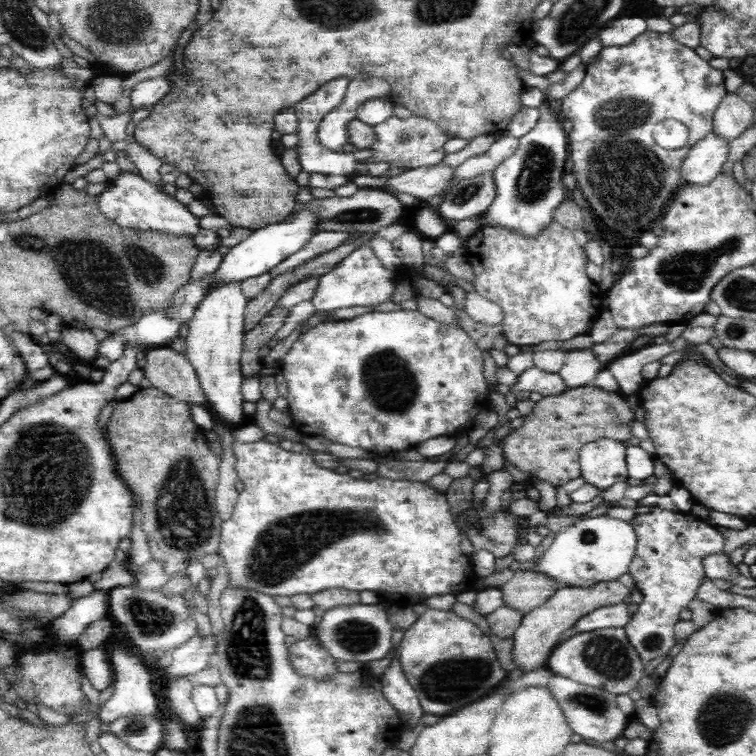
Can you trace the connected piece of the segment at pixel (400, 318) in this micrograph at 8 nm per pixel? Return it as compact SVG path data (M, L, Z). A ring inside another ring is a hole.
M418 309L392 310L390 312L364 312L364 314L360 314L360 316L356 316L349 320L332 320L328 318L299 336L298 340L292 345L290 350L284 356L283 363L280 365L279 370L281 370L287 380L287 400L290 402L290 416L293 419L294 429L304 436L322 436L328 440L331 440L333 443L338 442L338 444L344 444L344 446L350 446L350 448L364 448L364 450L368 450L368 452L374 452L374 454L388 454L386 458L390 458L394 452L402 452L402 450L414 450L420 444L423 444L424 442L434 438L439 438L440 436L458 437L461 433L470 430L474 422L479 420L479 417L490 409L488 385L486 382L486 375L484 375L484 351L478 348L478 344L474 342L474 338L472 338L472 336L470 336L470 334L468 334L464 328L460 327L457 321L437 321L433 318L427 317L425 314L422 314L422 312L420 312Z

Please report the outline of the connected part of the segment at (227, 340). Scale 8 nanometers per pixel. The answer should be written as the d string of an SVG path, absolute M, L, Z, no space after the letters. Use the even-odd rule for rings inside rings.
M239 284L216 288L212 294L206 296L200 308L196 308L185 337L184 356L193 366L202 397L206 401L204 408L213 417L215 424L226 426L230 432L238 431L251 421L244 413L245 398L242 390L244 377L240 364L247 302L248 299L240 290Z

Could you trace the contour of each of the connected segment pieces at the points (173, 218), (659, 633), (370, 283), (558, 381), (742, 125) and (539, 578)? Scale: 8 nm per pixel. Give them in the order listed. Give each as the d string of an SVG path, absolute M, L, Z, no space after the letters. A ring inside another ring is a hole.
M124 172L120 178L107 181L106 188L101 196L102 211L118 221L120 225L130 225L134 228L160 229L174 233L192 233L200 229L198 218L193 216L186 207L182 206L175 198L160 193L152 188L140 175Z
M654 508L653 511L637 515L630 521L639 533L638 547L629 566L629 574L635 582L635 590L643 596L638 610L631 616L631 621L626 624L625 631L630 643L639 652L644 663L654 660L658 656L667 655L674 645L674 624L679 619L679 612L687 608L688 603L696 598L698 588L706 582L706 571L704 570L704 558L717 555L724 547L724 539L718 530L706 519L694 515L694 513L683 513Z
M372 243L357 248L346 260L342 260L334 270L319 278L319 285L312 298L315 312L332 312L336 308L350 308L350 306L370 306L390 300L394 281L405 277L404 272L393 273L384 270L380 259L374 252Z
M532 365L530 370L524 372L522 376L518 376L518 381L512 387L512 392L507 395L507 404L511 408L515 408L518 404L514 401L516 394L528 389L532 392L538 392L544 397L556 397L569 392L569 386L562 379L560 373L548 374L538 370Z
M728 93L716 109L713 130L732 141L751 124L752 116L754 109L738 93Z
M538 570L516 571L514 576L501 586L506 605L530 612L544 604L559 587L558 579Z

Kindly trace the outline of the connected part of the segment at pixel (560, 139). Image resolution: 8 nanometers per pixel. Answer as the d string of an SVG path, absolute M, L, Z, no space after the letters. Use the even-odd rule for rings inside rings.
M542 104L542 116L536 128L519 139L518 148L504 157L495 168L494 177L499 188L499 196L485 213L486 225L506 225L533 235L540 227L551 221L551 212L566 198L566 188L562 183L564 166L568 158L568 135L560 122Z

